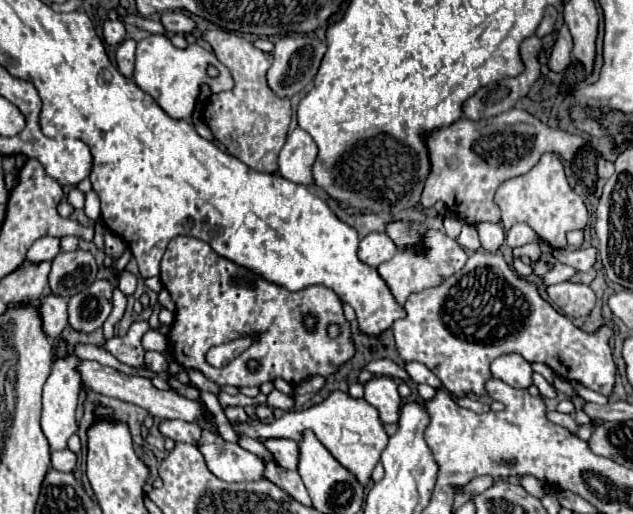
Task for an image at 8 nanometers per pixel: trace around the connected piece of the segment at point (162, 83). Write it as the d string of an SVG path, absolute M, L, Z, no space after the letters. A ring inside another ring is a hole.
M148 36L138 42L136 66L134 66L132 78L138 84L138 88L142 88L146 94L150 94L168 116L180 118L186 122L190 122L190 114L194 110L202 84L208 84L212 92L230 90L234 86L234 80L232 80L228 68L222 62L218 62L218 58L212 52L200 48L198 44L190 44L186 50L180 50L166 36ZM210 64L218 68L216 78L208 76L208 72L206 72L206 68Z

